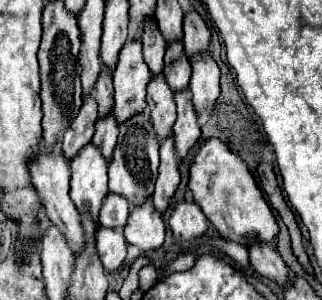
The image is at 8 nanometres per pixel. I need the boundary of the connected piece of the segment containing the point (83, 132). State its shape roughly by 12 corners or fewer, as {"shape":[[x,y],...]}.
{"shape":[[82,97],[78,117],[62,137],[62,153],[72,159],[92,141],[98,103]]}

